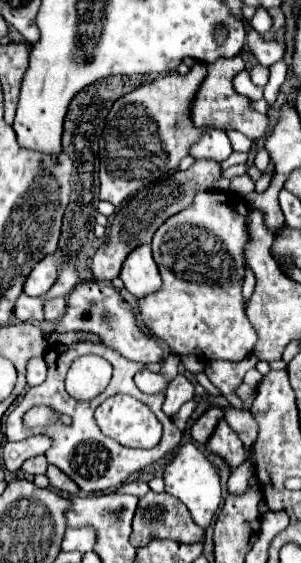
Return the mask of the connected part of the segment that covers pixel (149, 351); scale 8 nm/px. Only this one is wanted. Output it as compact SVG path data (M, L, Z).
M82 282L76 284L76 288L70 292L68 298L68 310L62 316L62 320L56 326L56 332L90 332L100 336L100 340L108 346L120 352L124 358L132 362L162 362L164 352L160 344L148 336L140 326L136 326L136 310L120 296L120 292L114 286L108 284L96 284L96 282Z

